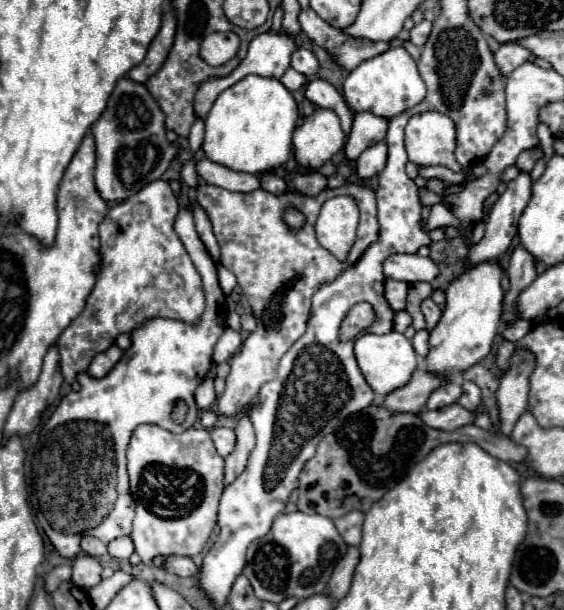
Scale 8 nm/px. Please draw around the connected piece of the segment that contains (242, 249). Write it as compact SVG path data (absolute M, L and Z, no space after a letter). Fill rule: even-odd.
M346 183L344 187L338 187L338 189L324 189L316 197L308 197L296 191L284 191L280 195L274 195L264 189L256 189L252 193L232 193L216 185L200 185L198 203L210 215L214 235L220 245L220 263L236 275L238 285L242 287L252 307L256 327L258 327L242 343L242 349L232 357L230 361L232 369L226 377L226 389L218 397L218 413L234 417L246 405L252 403L252 399L258 395L258 389L260 385L264 385L264 381L270 381L272 377L276 377L276 365L280 357L304 333L306 321L310 317L312 293L324 281L332 281L336 275L340 275L342 269L352 265L360 257L360 253L368 245L372 245L372 241L376 241L378 237L376 195L370 187L360 183ZM336 195L356 197L360 205L356 243L352 245L348 259L344 263L338 261L328 249L324 249L316 241L316 233L314 233L316 217L320 213L322 203ZM290 205L300 209L306 215L306 225L298 233L292 233L282 221L282 211Z

